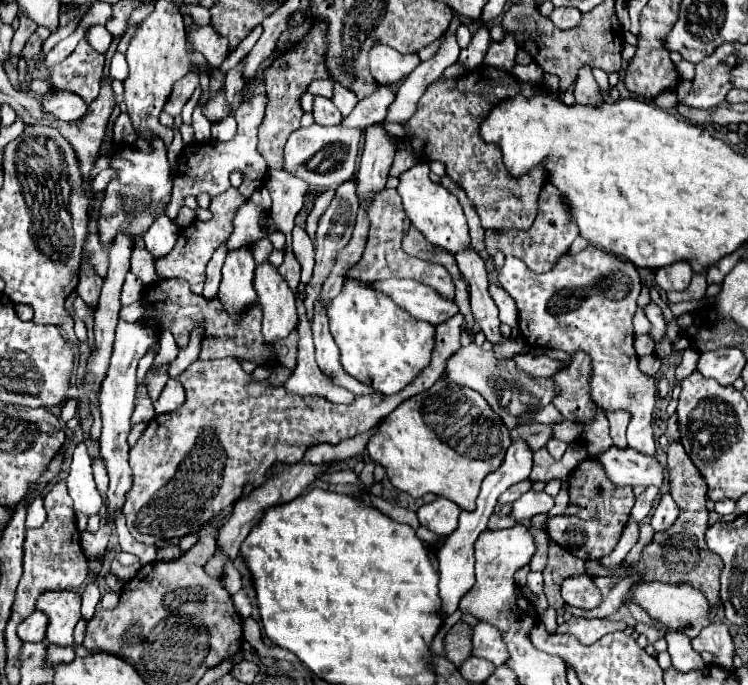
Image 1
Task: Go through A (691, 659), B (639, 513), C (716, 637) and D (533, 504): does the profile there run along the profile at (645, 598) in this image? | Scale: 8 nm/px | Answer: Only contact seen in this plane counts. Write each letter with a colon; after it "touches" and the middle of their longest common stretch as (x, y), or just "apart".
A: touches (681, 631)
B: apart
C: touches (700, 630)
D: apart

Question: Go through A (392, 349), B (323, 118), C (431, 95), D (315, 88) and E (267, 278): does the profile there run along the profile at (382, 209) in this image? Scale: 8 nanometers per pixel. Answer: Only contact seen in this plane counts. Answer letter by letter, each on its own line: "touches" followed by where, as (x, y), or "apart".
A: touches (357, 280)
B: apart
C: apart
D: apart
E: apart

